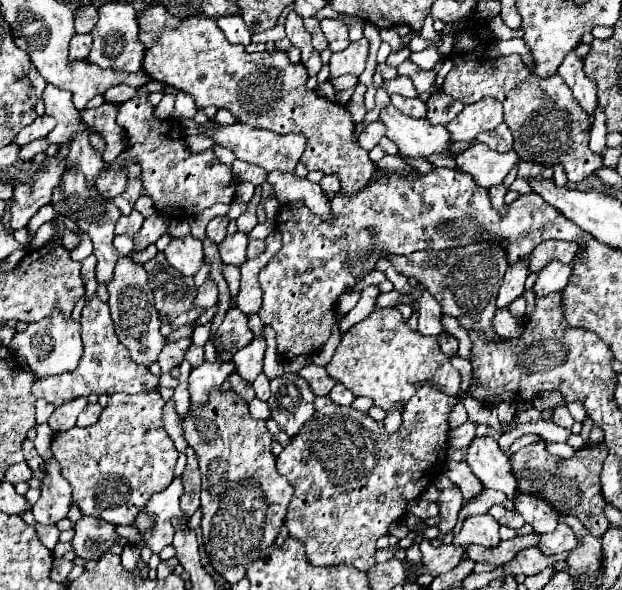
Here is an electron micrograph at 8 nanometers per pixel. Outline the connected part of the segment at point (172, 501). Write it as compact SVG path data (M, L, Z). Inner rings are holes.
M173 478L173 482L165 490L153 494L147 500L147 506L143 506L143 510L131 524L141 532L143 546L149 546L153 554L161 552L167 544L171 544L177 530L189 530L189 518L179 506L181 494L181 478Z

